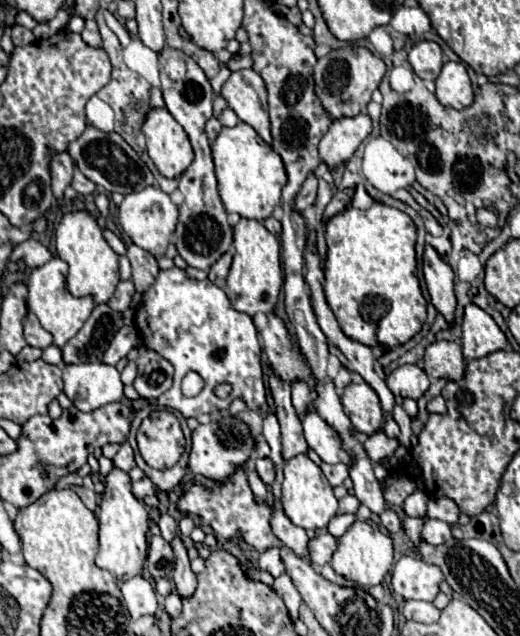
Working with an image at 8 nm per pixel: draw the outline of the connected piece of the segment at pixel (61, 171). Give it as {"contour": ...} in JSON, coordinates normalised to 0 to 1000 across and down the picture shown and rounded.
{"contour":[[[108,241],[108,247],[100,247],[100,300],[108,313],[123,310],[123,297],[135,291],[138,285],[138,272],[142,272],[142,253],[131,241]]]}

